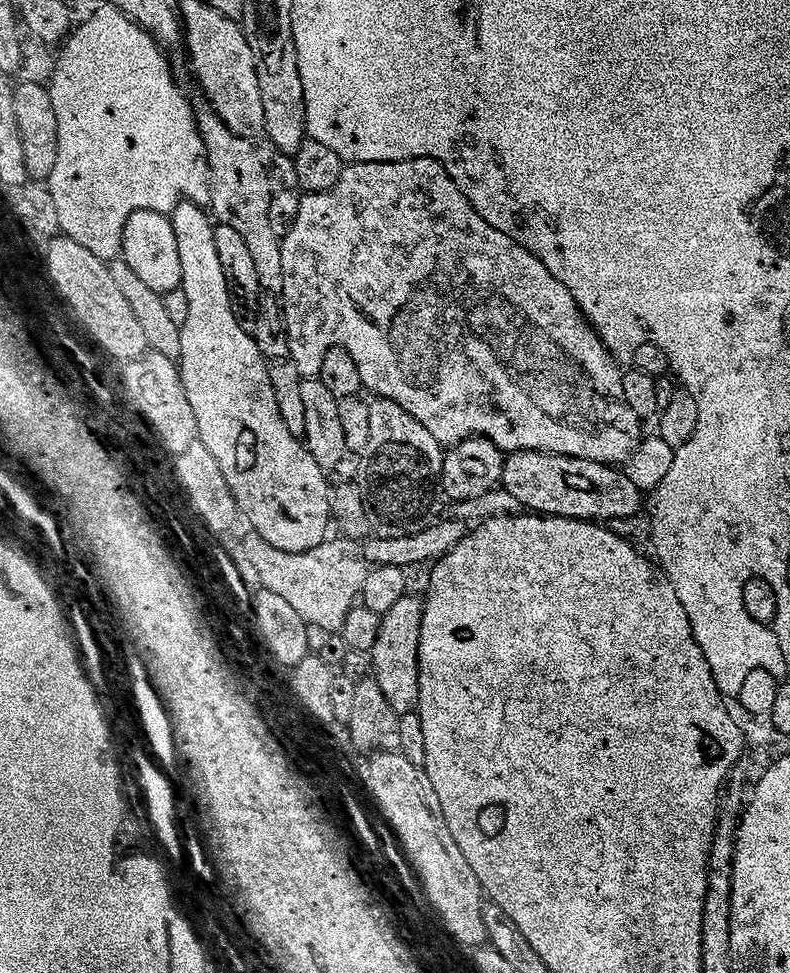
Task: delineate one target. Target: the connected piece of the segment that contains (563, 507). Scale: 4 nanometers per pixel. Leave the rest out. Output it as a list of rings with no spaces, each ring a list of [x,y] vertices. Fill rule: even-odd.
[[[513,452],[509,455],[505,462],[504,478],[502,483],[503,490],[509,492],[518,503],[521,509],[527,510],[532,514],[542,516],[561,516],[562,518],[570,518],[571,520],[586,520],[589,522],[612,522],[608,520],[628,520],[631,516],[636,516],[640,512],[640,500],[642,493],[638,490],[638,486],[634,486],[634,482],[630,482],[627,471],[617,470],[611,464],[599,464],[598,462],[586,462],[582,458],[570,458],[569,456],[553,456],[551,452]]]

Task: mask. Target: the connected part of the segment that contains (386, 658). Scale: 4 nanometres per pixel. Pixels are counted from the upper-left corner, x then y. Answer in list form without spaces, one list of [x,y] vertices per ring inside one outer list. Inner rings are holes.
[[[406,595],[382,616],[380,634],[370,654],[374,679],[385,700],[400,718],[420,707],[420,639],[424,622],[424,600]]]

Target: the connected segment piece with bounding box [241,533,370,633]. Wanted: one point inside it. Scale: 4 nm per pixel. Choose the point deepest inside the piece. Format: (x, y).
(323, 584)

